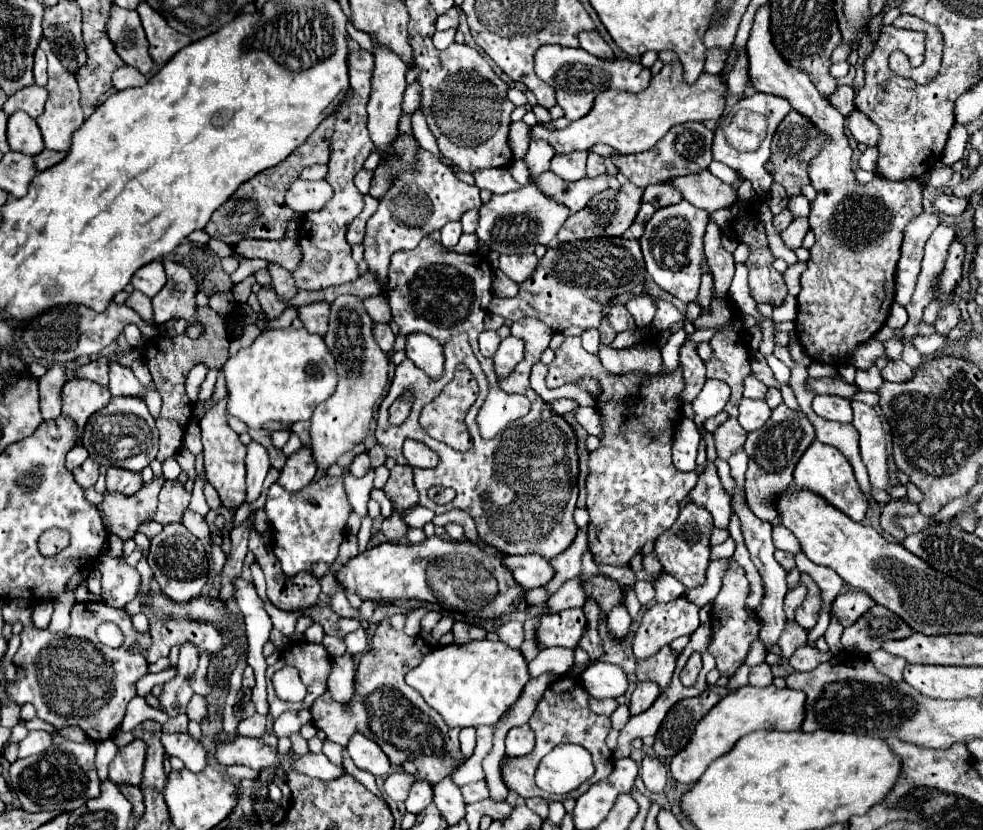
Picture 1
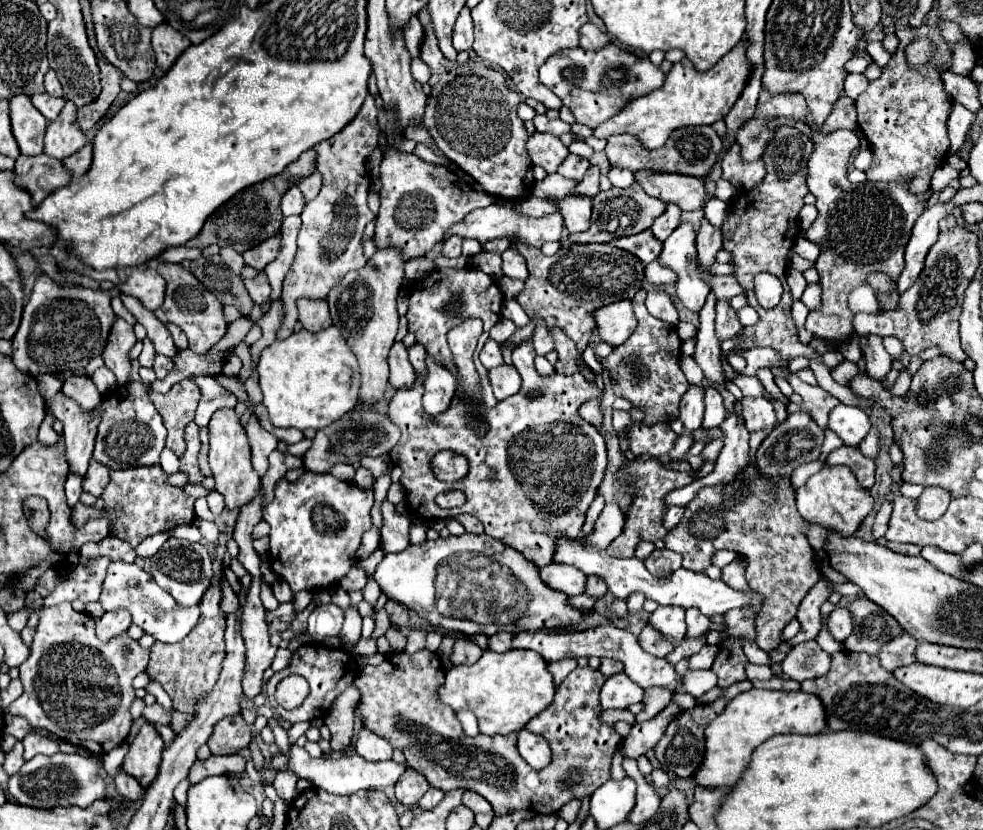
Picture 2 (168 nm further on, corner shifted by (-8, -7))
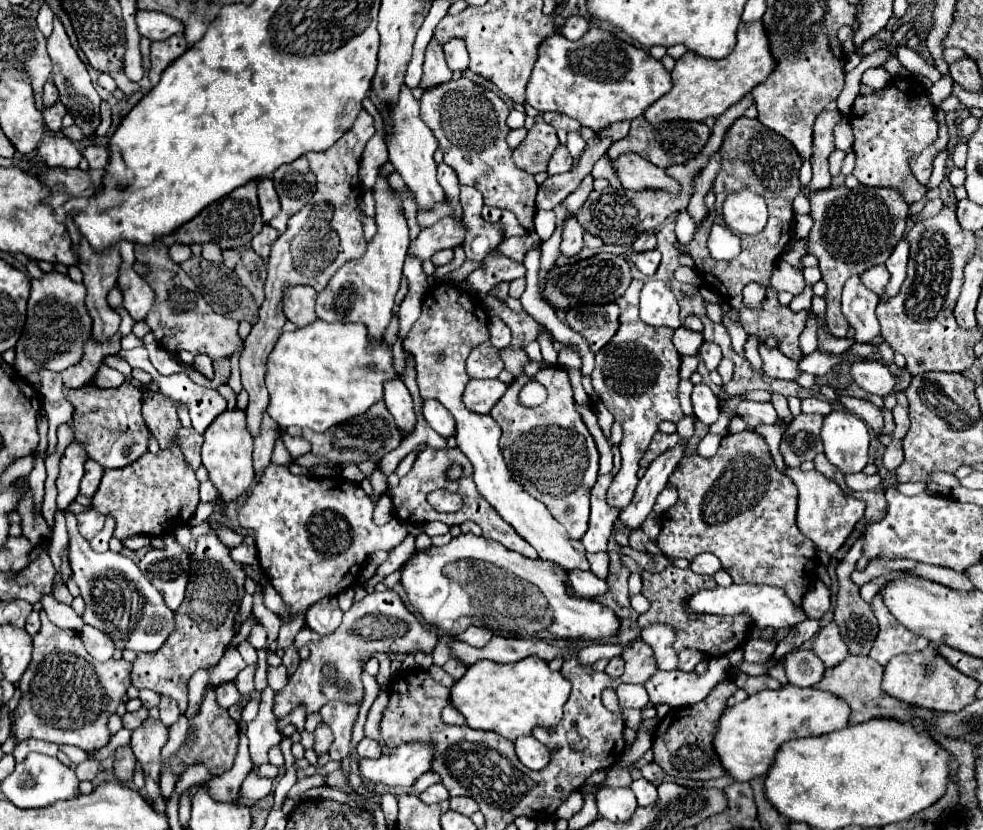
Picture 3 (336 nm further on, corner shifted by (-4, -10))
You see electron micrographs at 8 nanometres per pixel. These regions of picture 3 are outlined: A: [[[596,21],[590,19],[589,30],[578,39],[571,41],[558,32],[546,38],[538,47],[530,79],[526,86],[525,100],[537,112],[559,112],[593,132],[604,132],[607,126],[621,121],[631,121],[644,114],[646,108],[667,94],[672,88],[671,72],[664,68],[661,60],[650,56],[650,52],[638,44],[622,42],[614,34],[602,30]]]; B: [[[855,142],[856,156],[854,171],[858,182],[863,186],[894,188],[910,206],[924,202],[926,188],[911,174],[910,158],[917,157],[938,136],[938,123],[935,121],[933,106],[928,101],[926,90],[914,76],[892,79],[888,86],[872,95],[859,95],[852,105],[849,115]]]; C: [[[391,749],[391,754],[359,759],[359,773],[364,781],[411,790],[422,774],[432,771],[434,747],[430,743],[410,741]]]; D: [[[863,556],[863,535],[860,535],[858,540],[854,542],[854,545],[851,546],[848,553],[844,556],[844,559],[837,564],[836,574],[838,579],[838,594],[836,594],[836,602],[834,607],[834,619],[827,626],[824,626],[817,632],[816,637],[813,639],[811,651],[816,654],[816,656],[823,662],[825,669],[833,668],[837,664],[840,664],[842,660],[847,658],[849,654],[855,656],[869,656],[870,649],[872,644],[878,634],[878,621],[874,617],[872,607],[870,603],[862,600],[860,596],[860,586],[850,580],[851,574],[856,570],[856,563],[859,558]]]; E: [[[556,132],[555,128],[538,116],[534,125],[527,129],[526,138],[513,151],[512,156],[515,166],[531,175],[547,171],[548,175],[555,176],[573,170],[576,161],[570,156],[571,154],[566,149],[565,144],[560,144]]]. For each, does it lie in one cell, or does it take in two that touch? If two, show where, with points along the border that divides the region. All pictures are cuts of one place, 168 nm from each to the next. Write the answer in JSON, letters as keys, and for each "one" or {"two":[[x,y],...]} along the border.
{"A":"one","B":"one","C":"one","D":{"two":[[833,620],[840,637],[849,653]]},"E":{"two":[[559,143],[547,161],[547,170]]}}

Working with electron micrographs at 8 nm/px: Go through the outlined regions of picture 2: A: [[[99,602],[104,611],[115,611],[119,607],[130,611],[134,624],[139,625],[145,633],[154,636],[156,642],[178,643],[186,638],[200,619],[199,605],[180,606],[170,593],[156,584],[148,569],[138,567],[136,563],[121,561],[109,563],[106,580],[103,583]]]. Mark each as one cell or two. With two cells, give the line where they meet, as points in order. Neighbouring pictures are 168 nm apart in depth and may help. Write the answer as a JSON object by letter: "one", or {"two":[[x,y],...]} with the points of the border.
{"A":"one"}

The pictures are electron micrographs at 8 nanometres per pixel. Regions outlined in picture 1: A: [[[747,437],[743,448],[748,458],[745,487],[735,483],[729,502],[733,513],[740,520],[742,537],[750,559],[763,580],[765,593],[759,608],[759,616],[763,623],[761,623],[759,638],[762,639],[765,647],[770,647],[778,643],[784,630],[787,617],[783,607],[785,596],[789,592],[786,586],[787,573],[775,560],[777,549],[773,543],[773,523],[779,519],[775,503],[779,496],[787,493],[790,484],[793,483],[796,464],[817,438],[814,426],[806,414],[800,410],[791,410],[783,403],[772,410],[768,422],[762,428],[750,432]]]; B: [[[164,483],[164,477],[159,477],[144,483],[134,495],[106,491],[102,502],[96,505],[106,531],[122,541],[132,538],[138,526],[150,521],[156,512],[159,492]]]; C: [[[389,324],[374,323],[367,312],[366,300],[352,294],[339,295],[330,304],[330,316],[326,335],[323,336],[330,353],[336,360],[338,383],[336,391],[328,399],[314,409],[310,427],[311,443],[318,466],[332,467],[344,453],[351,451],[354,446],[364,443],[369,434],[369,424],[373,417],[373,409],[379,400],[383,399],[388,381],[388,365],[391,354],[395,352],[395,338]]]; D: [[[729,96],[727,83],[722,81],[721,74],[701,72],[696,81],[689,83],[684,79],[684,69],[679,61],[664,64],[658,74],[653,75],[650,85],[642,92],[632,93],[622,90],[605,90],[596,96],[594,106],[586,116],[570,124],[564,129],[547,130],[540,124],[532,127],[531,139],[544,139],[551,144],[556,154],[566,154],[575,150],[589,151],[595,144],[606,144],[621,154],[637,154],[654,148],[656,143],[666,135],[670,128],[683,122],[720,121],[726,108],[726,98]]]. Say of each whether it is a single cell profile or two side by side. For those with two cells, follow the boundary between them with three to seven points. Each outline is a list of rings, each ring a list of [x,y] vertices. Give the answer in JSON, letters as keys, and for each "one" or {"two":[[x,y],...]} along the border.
{"A":{"two":[[745,487],[745,502],[749,509],[760,519],[772,523]]},"B":"one","C":{"two":[[375,323],[372,330],[373,338],[378,347],[389,356]]},"D":"one"}

